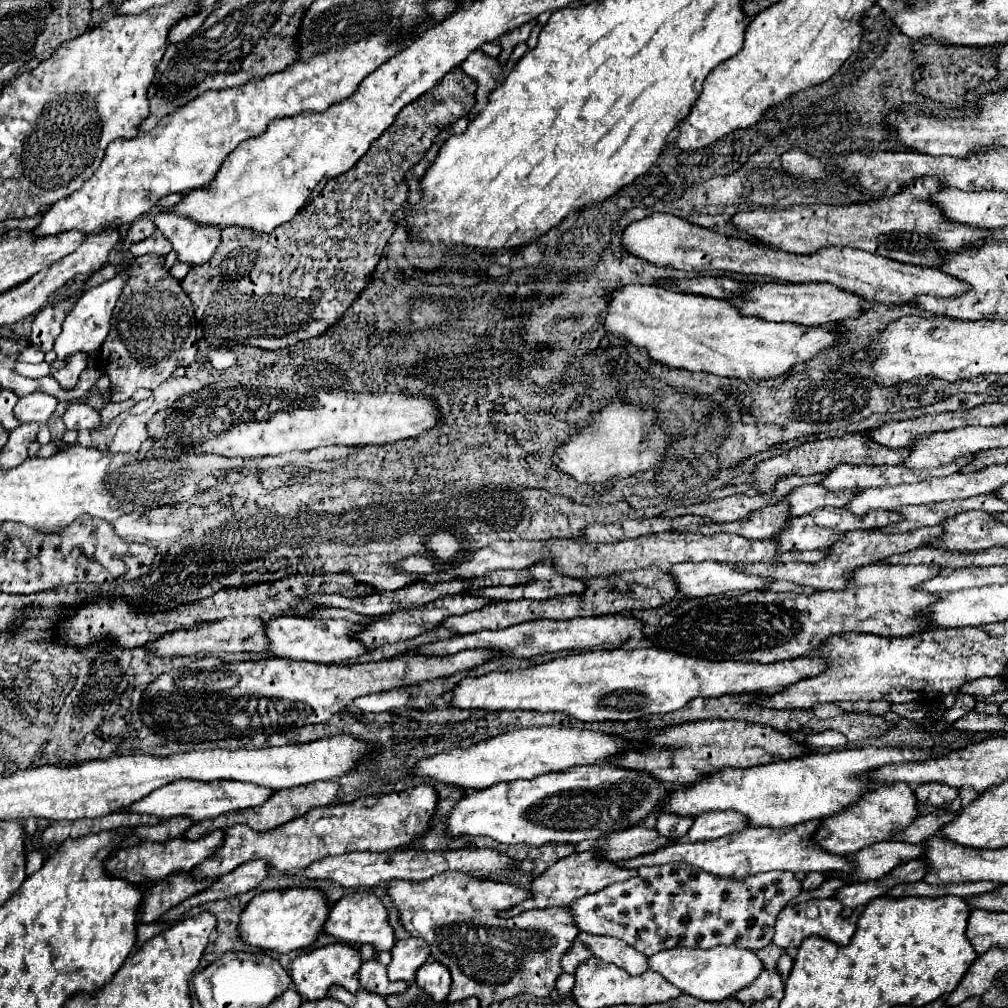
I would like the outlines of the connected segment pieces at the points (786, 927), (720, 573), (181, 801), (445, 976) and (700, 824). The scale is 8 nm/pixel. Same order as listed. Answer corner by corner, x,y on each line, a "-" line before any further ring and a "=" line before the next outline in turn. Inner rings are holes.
816,899
788,905
780,911
776,919
776,933
772,941
782,949
790,949
790,947
800,947
800,943
810,935
820,935
828,941
834,941
836,945
848,945
856,931
858,915
860,913
854,911
850,917
842,917
842,903
838,899
=
704,561
704,563
678,563
672,569
680,593
686,597
704,597
720,593
748,593
766,591
774,579
742,573
734,565
=
180,779
180,783
170,783
168,787
160,787
148,795
148,799
142,799
134,805
130,805
126,811
132,813
144,813
154,815
158,819
170,819
170,817
190,817
194,821
202,819
214,819
224,813
248,809
248,807
260,807
272,797
270,787
260,787
256,783
244,783
244,781
194,781
194,779
=
430,961
430,963
424,963
418,973
416,973
416,983
428,991
438,1003
446,1001
448,997
448,991
450,991
450,971
442,965
442,963
436,963
436,961
=
706,811
696,815
694,825
688,831
688,841
710,841
738,833
746,827
750,827
750,823
744,823
734,811

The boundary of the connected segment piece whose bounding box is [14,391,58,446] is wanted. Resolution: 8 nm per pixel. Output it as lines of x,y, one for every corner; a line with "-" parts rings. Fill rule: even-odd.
34,391
26,397
20,397
16,407
14,407
14,415
20,419
20,423
36,423
40,424
40,430
37,441
44,446
48,444
52,438
49,429
46,426
50,415
54,413
58,405
58,399
52,395
44,395
42,391

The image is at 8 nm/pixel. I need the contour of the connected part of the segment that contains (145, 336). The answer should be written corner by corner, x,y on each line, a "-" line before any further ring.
142,255
130,265
108,265
94,273
84,289
96,287
106,279
112,279
122,269
130,267
130,281
126,283
112,313
112,329
102,343
98,367
106,373
114,385
112,401
126,401
140,387
156,389
178,367
188,367
196,359
196,317
192,301
180,287
180,281
164,267
162,255

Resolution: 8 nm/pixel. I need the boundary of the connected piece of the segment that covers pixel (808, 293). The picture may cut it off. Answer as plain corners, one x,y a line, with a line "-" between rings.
766,283
750,289
738,303
744,315
762,317
766,321
792,321
800,325
826,325
826,323
842,323
846,319
856,319
862,315
860,295
854,291
838,289
830,283
804,283
804,285
782,285
782,283

